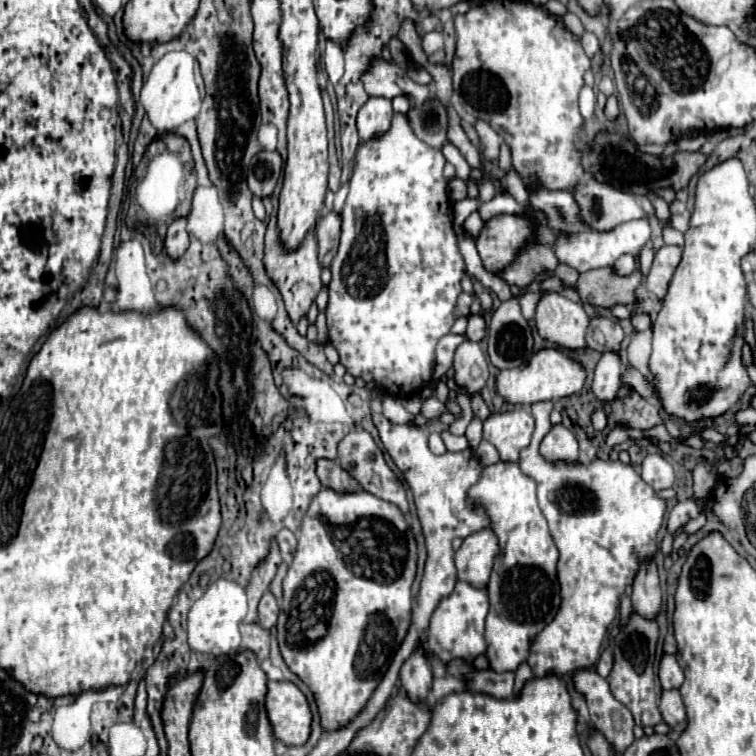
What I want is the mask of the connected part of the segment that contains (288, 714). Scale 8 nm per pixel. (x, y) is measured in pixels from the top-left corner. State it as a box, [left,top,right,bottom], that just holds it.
[267,681,311,745]

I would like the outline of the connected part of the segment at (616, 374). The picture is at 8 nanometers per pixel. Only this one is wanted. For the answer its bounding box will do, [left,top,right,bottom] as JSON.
[593,351,621,401]

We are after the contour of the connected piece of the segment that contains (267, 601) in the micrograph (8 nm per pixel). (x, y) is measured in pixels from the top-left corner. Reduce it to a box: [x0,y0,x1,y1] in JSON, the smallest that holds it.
[259,591,279,629]

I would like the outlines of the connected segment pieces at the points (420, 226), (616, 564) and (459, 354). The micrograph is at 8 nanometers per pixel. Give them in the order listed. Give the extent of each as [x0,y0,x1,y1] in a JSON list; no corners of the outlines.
[[327,113,465,399],[519,401,667,677],[453,339,489,395]]

